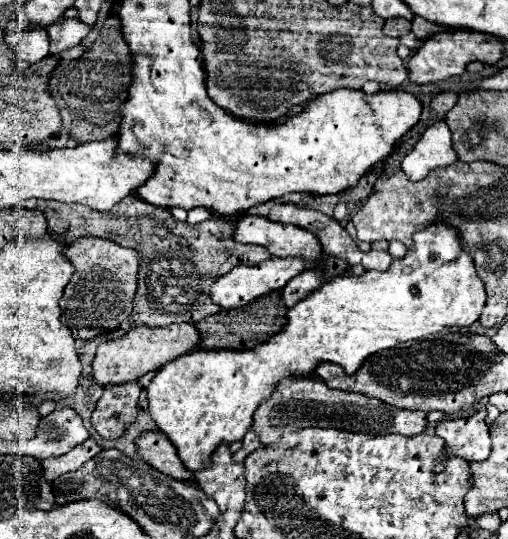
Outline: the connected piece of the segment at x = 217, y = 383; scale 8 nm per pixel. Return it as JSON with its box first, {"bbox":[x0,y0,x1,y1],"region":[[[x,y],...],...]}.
{"bbox":[148,224,484,472],"region":[[[432,224],[414,238],[414,248],[398,262],[392,262],[388,270],[368,270],[362,276],[338,276],[324,282],[308,298],[298,302],[288,312],[288,328],[278,332],[268,344],[252,350],[194,350],[164,364],[152,378],[148,392],[148,410],[158,430],[164,432],[176,446],[178,456],[186,470],[198,472],[208,468],[212,452],[222,444],[242,440],[252,426],[252,414],[258,404],[274,392],[276,384],[292,374],[312,374],[318,362],[340,364],[346,374],[354,374],[362,360],[384,350],[394,348],[398,342],[424,338],[432,332],[440,332],[452,326],[470,326],[478,320],[484,302],[484,282],[478,278],[472,258],[462,250],[456,228],[450,224]]]}

